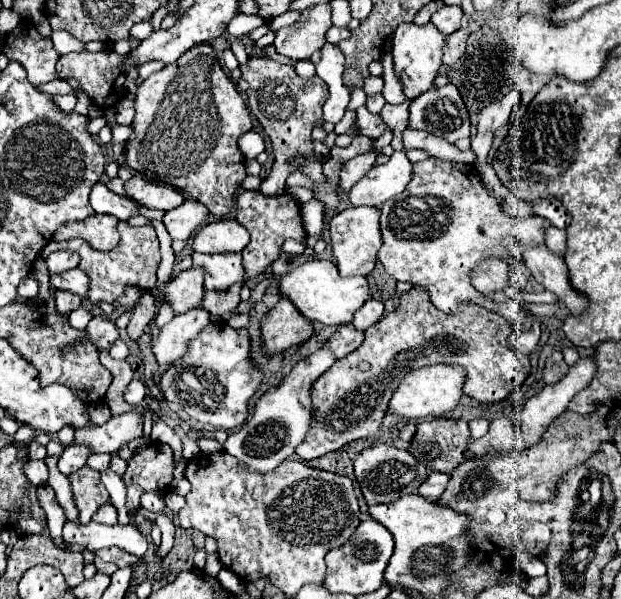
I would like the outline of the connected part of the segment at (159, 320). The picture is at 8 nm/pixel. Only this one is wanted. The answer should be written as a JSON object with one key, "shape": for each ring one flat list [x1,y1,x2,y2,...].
{"shape":[[165,302,165,304,161,304,161,308,159,308,159,312,157,312,157,318,155,318,155,322,153,322,153,326,163,326,163,324,167,324,167,322,171,322,175,316,173,316,173,310,171,310,171,306]]}

